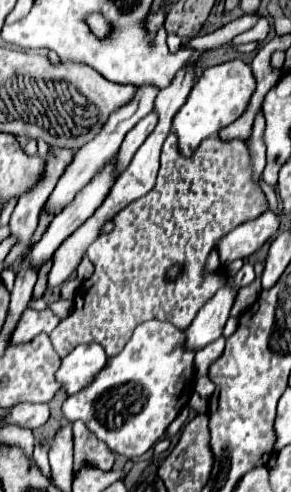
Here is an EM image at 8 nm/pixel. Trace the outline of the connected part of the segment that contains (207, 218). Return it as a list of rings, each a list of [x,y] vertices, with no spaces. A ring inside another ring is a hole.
[[[169,135],[165,149],[161,151],[157,185],[145,197],[119,211],[113,217],[115,229],[107,235],[99,235],[87,249],[87,257],[95,265],[95,273],[81,283],[75,297],[75,311],[65,317],[51,333],[51,341],[59,357],[65,357],[81,343],[99,343],[111,359],[131,339],[133,329],[149,319],[169,321],[185,331],[199,309],[217,293],[217,289],[225,285],[225,279],[221,279],[219,273],[203,277],[203,265],[211,253],[211,247],[215,247],[215,243],[225,233],[233,231],[237,225],[249,219],[259,217],[267,209],[267,197],[253,181],[250,154],[242,141],[230,141],[223,145],[218,137],[210,137],[203,140],[191,157],[183,157],[177,151],[177,137]],[[177,263],[183,265],[183,273],[175,283],[169,283],[165,273]]]

